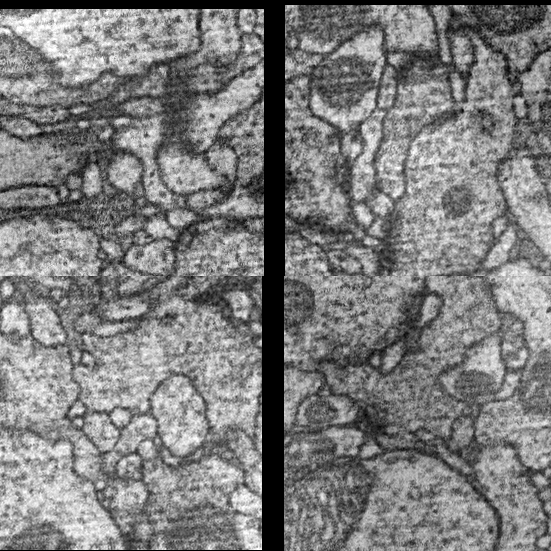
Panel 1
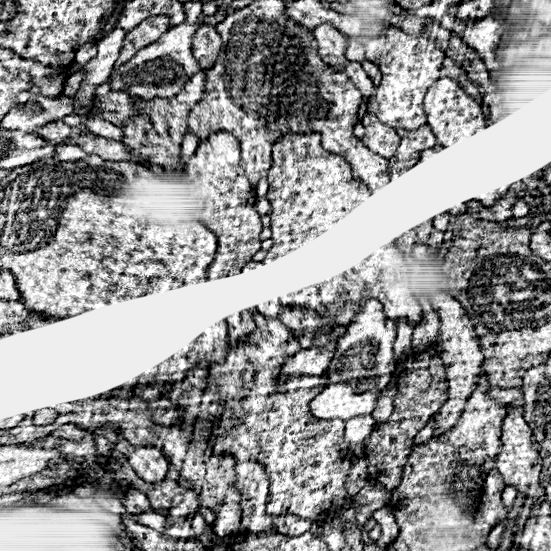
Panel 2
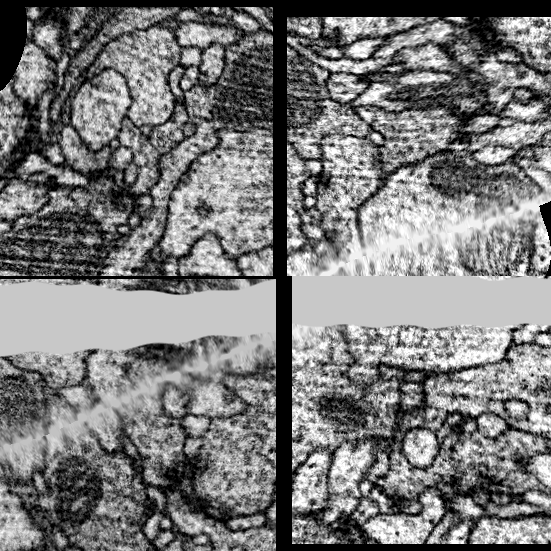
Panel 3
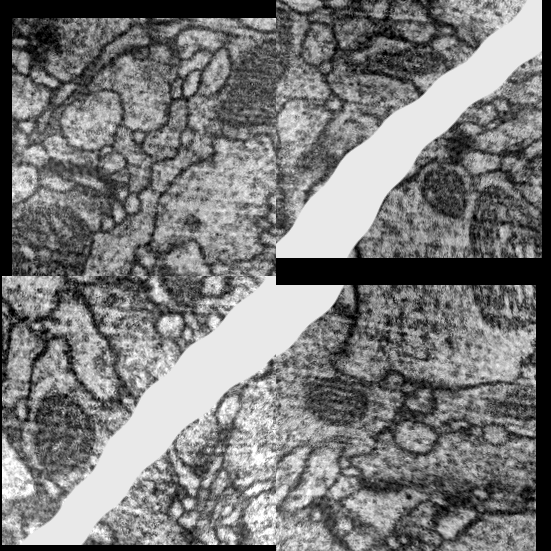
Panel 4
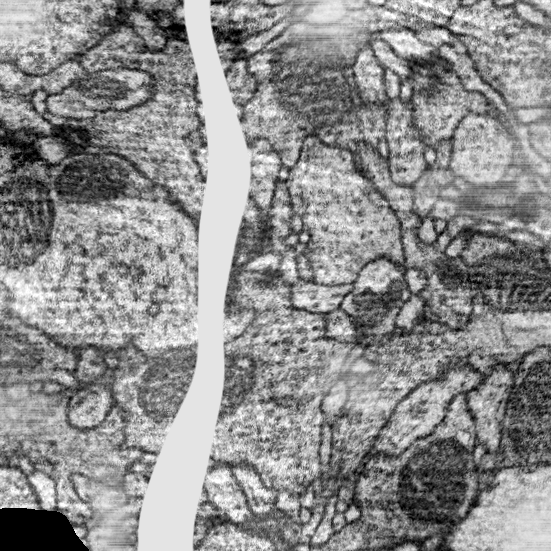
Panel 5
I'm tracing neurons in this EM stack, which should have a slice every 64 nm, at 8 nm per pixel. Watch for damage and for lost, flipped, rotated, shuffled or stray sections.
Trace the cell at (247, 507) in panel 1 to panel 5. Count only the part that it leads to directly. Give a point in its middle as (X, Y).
(545, 225)

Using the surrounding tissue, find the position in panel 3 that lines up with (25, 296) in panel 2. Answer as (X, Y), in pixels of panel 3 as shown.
(500, 347)

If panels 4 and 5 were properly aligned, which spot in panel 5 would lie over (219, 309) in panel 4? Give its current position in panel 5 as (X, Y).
(318, 354)

